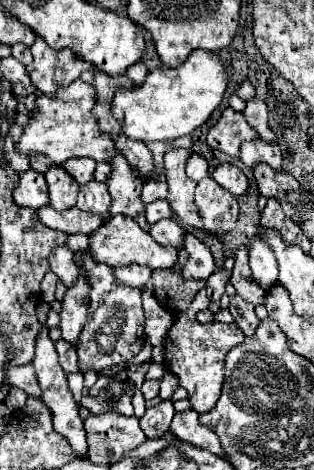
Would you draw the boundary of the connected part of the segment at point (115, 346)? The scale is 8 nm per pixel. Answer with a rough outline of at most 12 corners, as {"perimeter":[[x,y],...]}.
{"perimeter":[[88,255],[82,373],[128,363],[144,345],[142,291]]}

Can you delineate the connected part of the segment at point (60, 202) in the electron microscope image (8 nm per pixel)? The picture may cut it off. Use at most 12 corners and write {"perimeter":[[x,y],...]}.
{"perimeter":[[64,167],[46,173],[50,207],[64,211],[76,205],[76,181]]}

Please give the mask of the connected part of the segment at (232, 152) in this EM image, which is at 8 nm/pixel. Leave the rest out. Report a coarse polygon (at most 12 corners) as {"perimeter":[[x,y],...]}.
{"perimeter":[[226,107],[208,131],[208,145],[236,157],[258,133]]}

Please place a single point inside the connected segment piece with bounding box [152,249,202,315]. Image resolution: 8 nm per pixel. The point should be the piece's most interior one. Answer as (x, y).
(174, 294)

